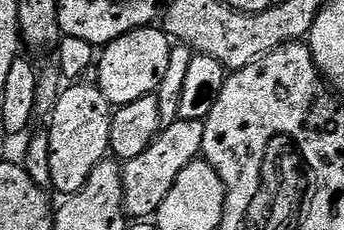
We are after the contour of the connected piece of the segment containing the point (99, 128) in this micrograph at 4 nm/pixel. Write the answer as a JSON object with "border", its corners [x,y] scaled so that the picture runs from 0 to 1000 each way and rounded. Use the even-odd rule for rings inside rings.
{"border":[[[206,365],[206,374],[180,396],[172,413],[172,430],[166,435],[166,452],[154,474],[148,474],[142,500],[142,539],[140,591],[142,591],[142,726],[151,748],[151,813],[166,830],[174,826],[174,848],[192,852],[198,843],[221,843],[233,817],[247,800],[247,783],[259,783],[259,748],[270,748],[270,730],[282,730],[282,713],[294,713],[317,670],[323,648],[323,630],[317,626],[317,557],[323,552],[323,504],[328,491],[328,465],[317,435],[305,435],[305,417],[294,396],[288,396],[285,370],[265,365],[265,374],[224,374],[235,365]]]}

